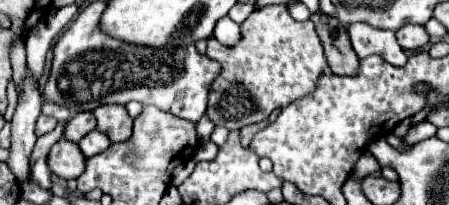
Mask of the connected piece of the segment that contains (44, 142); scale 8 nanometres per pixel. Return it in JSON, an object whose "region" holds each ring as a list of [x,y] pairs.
{"region":[[[66,121],[58,123],[58,127],[42,137],[38,137],[36,145],[34,145],[34,151],[30,155],[30,177],[34,183],[38,183],[42,189],[50,189],[52,187],[52,181],[50,181],[50,169],[46,165],[46,157],[48,157],[48,151],[50,147],[62,137],[62,129],[64,129]]]}

